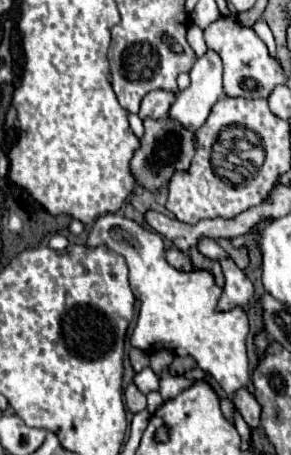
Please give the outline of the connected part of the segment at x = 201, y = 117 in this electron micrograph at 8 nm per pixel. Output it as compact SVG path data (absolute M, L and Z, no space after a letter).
M207 49L191 69L191 85L177 95L177 103L169 109L169 115L189 129L199 129L209 117L213 105L219 101L223 93L221 85L223 63L221 57Z

